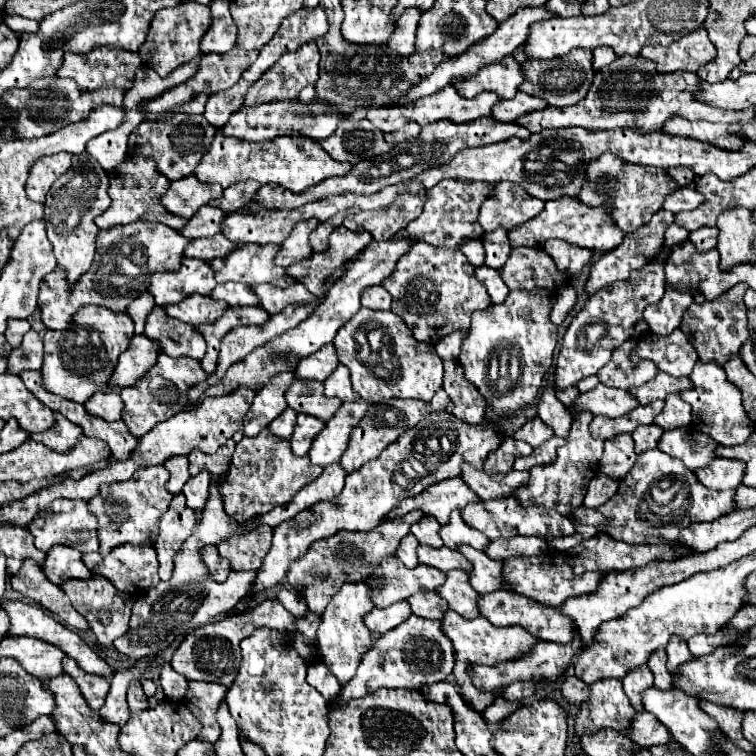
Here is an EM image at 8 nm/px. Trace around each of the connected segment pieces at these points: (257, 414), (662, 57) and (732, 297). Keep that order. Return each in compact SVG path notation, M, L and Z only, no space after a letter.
M279 372L273 376L273 380L269 380L269 384L265 384L257 392L257 396L245 416L245 424L243 424L245 436L257 436L287 408L285 390L291 386L291 382L293 382L291 372Z
M699 28L691 34L685 34L671 46L645 46L641 50L641 56L653 60L659 72L697 72L699 66L707 64L709 60L713 60L713 56L717 56L717 50L711 44L707 32Z
M737 284L729 292L721 294L719 298L705 300L703 304L691 304L685 310L685 316L683 316L683 322L679 328L685 332L687 338L691 338L691 344L695 346L699 360L717 362L719 366L723 366L729 360L729 356L737 354L741 344L749 338L747 306L743 304L745 290L747 290L745 284Z

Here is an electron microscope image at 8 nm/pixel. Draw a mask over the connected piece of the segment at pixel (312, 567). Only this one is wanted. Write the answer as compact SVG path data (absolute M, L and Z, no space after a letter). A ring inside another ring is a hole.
M413 510L407 516L401 516L393 522L383 522L369 532L339 532L331 538L317 540L317 544L311 544L309 552L301 560L295 560L289 566L287 582L305 598L311 612L323 614L325 604L329 604L329 598L341 588L341 584L361 582L365 576L373 574L381 558L395 554L395 548L403 538L403 530L407 530L419 518L423 518L423 514Z

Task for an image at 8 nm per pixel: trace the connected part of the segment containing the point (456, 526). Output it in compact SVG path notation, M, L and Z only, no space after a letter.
M453 512L453 516L449 518L449 524L441 526L441 540L447 548L453 548L453 550L457 548L457 544L469 544L477 550L485 550L489 544L489 540L481 536L481 532L465 526L459 512Z

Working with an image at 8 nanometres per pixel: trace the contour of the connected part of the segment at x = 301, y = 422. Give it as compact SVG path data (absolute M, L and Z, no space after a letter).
M299 414L297 416L297 424L295 424L295 432L291 436L291 446L293 446L293 454L297 456L305 456L311 448L311 442L315 440L315 436L323 430L325 422L317 420L315 416L309 414Z

